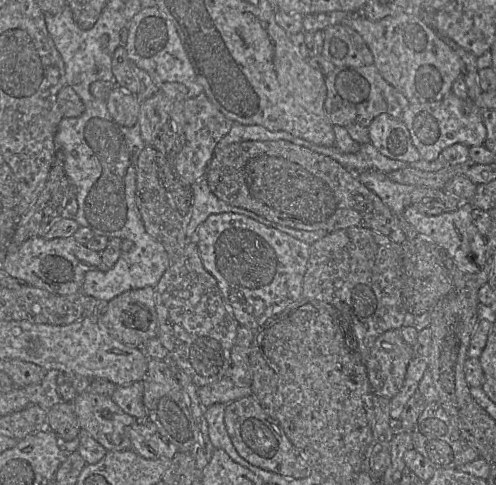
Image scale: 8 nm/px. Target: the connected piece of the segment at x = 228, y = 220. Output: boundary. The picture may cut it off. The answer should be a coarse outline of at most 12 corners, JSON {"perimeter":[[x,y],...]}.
{"perimeter":[[238,213],[195,242],[252,331],[302,297],[310,245]]}

